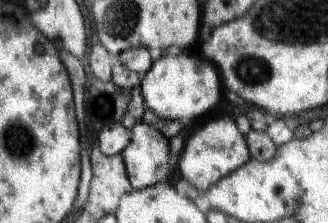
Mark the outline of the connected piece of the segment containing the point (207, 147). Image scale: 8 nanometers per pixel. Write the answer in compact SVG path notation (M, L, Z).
M231 118L210 120L204 128L186 137L177 167L184 179L201 192L214 186L220 179L232 174L251 159L245 136Z

